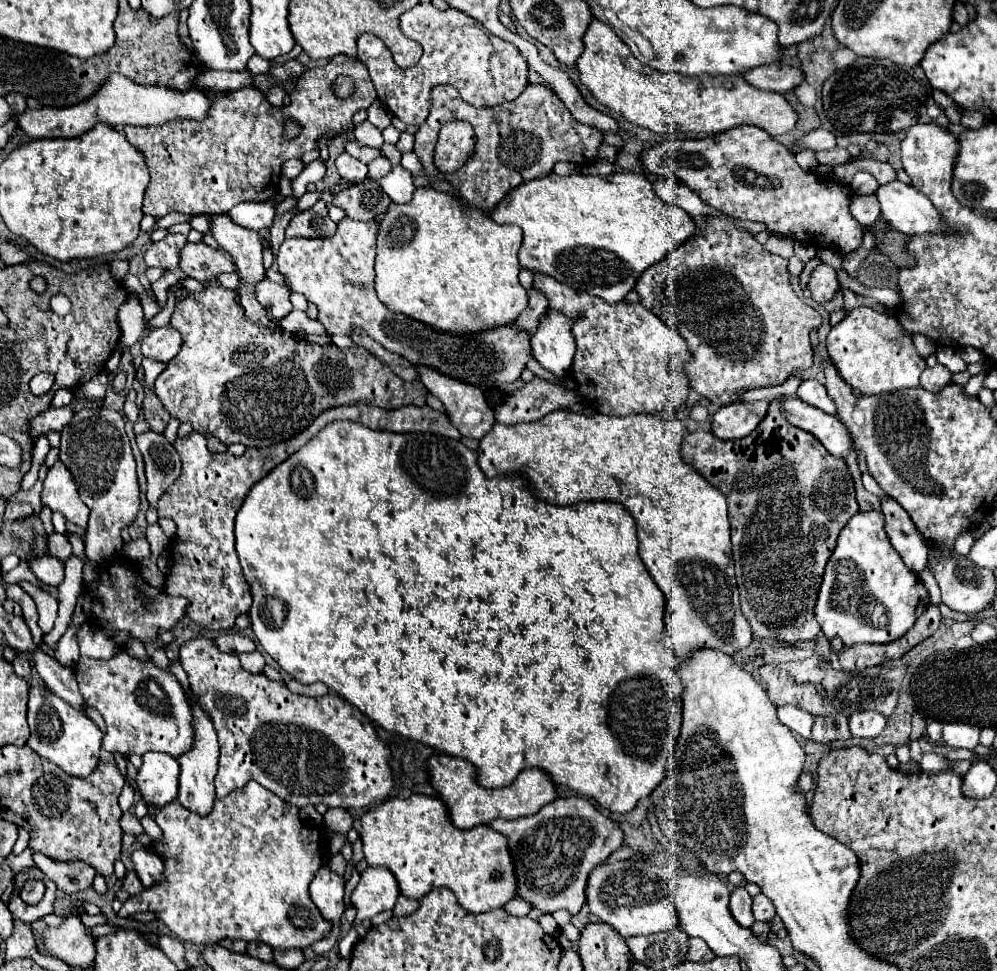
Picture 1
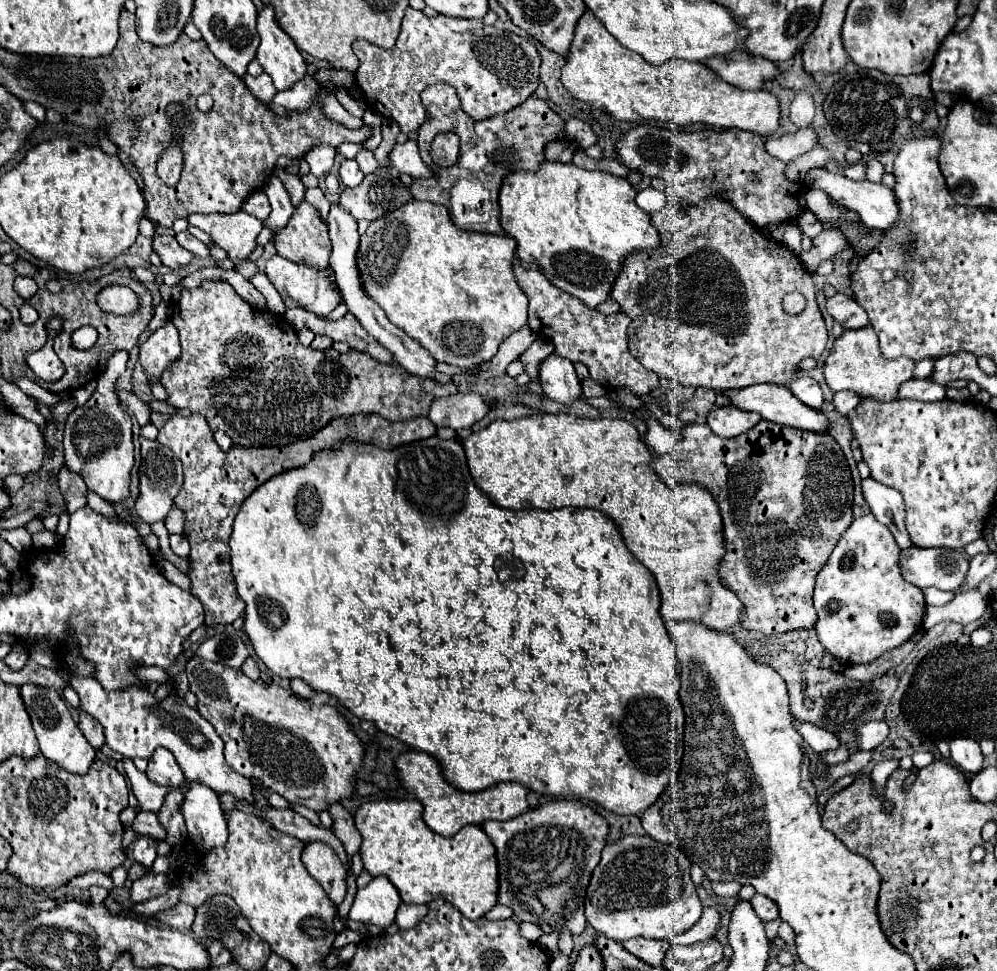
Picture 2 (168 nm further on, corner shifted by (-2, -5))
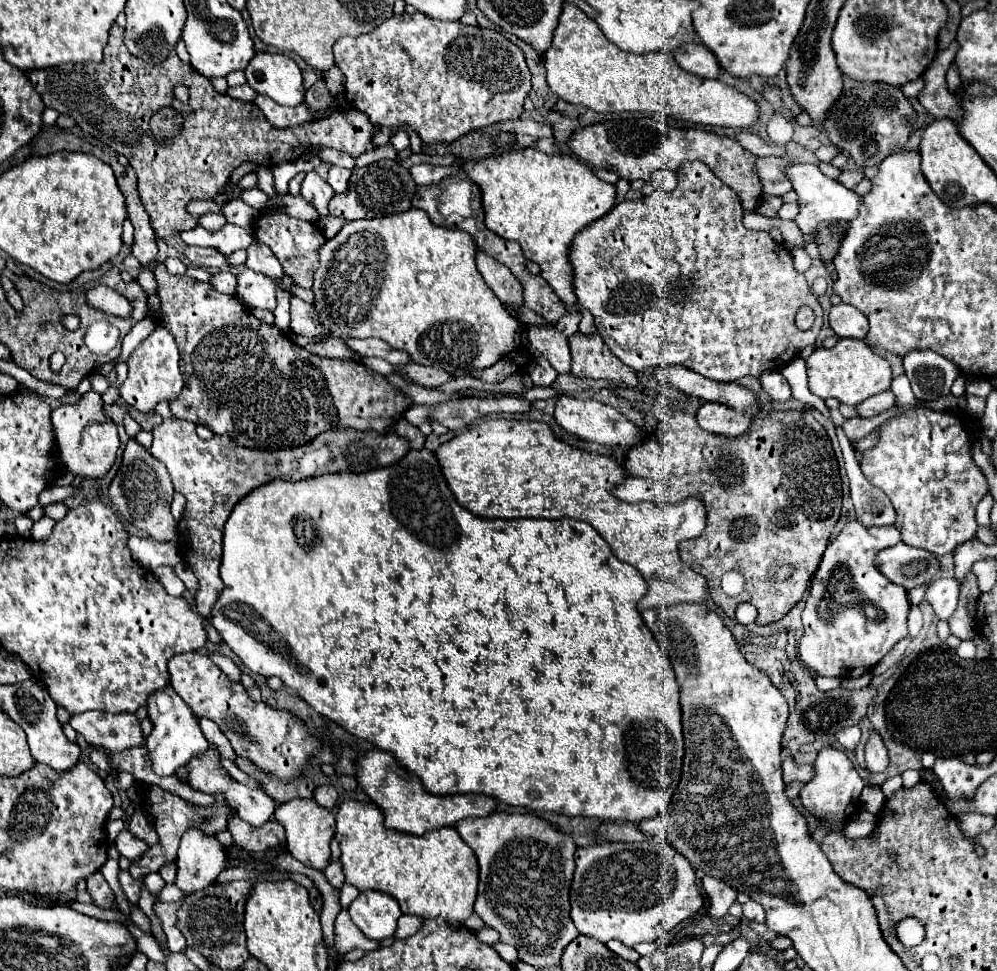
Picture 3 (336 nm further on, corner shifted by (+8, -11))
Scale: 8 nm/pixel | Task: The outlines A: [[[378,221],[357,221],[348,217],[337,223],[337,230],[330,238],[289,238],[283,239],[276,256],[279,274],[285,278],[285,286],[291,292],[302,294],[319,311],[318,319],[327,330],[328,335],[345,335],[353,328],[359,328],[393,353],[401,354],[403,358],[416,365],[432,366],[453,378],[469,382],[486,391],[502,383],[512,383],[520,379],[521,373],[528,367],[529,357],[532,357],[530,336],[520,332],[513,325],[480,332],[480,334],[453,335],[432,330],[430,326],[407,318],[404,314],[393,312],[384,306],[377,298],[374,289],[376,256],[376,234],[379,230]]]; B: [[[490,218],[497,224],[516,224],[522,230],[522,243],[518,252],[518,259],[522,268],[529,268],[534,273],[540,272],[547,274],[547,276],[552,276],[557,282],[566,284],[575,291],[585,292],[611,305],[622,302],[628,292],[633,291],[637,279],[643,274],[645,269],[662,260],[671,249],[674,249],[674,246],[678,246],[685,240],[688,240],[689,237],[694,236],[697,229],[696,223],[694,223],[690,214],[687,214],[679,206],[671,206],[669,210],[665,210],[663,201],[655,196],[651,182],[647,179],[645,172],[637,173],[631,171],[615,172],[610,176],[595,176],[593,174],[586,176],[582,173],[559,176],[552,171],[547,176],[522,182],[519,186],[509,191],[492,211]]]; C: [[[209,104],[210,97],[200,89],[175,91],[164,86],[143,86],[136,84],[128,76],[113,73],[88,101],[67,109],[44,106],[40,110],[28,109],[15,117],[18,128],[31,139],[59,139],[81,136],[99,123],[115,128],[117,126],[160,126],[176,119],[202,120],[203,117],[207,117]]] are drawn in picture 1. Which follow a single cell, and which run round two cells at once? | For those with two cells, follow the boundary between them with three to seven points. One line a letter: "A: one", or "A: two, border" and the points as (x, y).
A: one
B: one
C: one

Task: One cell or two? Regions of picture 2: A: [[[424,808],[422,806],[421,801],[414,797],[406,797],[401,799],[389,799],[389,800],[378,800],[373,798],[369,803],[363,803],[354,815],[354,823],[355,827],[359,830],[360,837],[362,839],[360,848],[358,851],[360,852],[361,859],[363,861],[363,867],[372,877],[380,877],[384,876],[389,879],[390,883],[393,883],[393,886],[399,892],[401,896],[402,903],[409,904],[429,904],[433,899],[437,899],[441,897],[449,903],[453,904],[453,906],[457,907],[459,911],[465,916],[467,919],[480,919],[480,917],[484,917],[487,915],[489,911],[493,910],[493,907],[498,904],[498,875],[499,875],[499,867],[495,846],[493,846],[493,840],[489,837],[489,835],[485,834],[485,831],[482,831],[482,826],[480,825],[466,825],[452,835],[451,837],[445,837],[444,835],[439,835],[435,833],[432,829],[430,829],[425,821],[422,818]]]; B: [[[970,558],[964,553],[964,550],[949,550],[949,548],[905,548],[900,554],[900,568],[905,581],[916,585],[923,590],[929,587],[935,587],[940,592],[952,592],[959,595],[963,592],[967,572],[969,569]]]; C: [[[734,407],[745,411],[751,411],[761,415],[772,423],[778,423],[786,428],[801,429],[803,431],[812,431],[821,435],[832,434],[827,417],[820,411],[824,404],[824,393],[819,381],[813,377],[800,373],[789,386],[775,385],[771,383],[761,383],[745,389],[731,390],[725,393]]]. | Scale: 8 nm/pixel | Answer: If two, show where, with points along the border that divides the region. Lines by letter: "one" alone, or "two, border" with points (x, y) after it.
A: one
B: one
C: two, border (789, 386), (788, 388), (802, 402), (819, 410)

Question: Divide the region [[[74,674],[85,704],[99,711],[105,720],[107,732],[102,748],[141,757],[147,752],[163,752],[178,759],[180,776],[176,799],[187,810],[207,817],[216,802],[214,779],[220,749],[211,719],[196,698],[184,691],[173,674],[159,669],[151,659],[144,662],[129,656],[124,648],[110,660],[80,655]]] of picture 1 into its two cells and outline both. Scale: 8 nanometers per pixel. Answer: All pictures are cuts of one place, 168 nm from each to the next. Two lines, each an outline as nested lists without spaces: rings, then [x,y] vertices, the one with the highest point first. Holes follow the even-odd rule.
[[[121,648],[117,656],[110,660],[98,660],[80,655],[74,667],[74,674],[85,704],[99,711],[105,720],[107,732],[102,739],[103,749],[141,757],[147,752],[163,752],[176,759],[193,749],[194,711],[188,699],[189,694],[184,691],[173,674],[159,669],[151,659],[145,662],[138,660],[136,657],[129,656],[124,648]]]
[[[192,694],[188,695],[194,711],[194,746],[182,757],[178,758],[180,766],[180,776],[178,781],[177,800],[179,805],[199,814],[201,817],[207,817],[212,812],[216,802],[216,789],[214,779],[217,775],[220,749],[218,745],[217,734],[212,725],[211,719],[207,717],[202,708],[197,704],[196,698]]]

